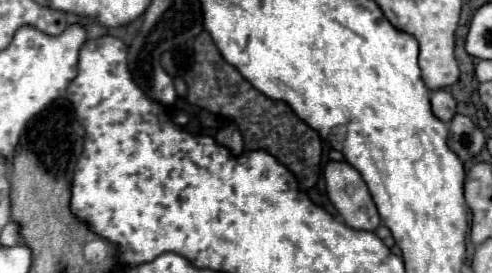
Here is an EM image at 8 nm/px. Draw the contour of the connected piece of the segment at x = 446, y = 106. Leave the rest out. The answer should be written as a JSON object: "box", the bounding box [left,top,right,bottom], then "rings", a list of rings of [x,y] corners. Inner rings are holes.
{"box":[431,90,457,122],"rings":[[[433,90],[431,92],[431,108],[433,108],[433,114],[443,122],[449,122],[457,112],[453,96],[445,90]]]}

